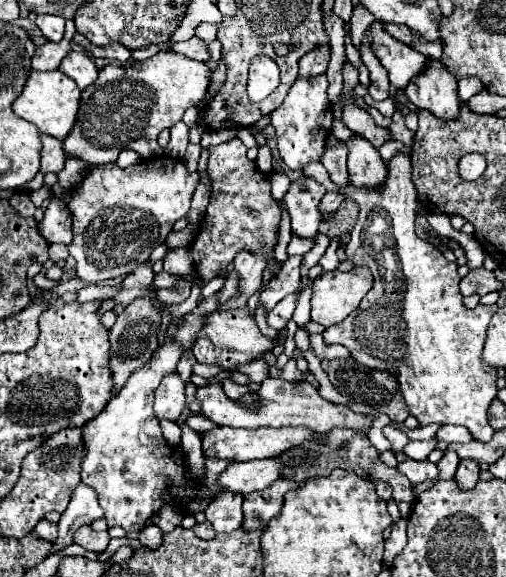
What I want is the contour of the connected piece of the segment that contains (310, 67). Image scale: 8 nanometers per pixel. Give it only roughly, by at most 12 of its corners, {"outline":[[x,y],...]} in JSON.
{"outline":[[313,49],[299,61],[299,77],[327,71],[329,49]]}

